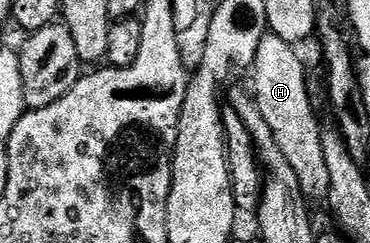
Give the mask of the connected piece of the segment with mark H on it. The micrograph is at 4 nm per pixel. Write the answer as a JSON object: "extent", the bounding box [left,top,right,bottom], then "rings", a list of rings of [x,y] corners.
{"extent":[252,34,330,201],"rings":[[[271,34],[258,42],[258,54],[252,67],[254,74],[253,97],[262,118],[266,119],[283,157],[292,166],[300,189],[309,201],[325,201],[330,188],[330,175],[321,146],[322,122],[312,108],[306,82],[306,70],[297,49],[282,38]]]}

